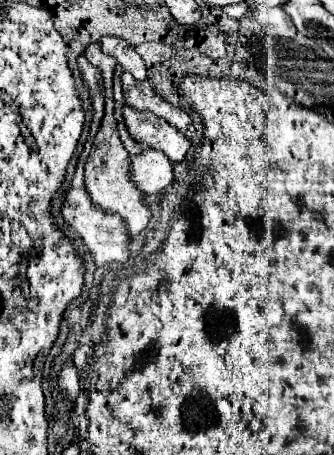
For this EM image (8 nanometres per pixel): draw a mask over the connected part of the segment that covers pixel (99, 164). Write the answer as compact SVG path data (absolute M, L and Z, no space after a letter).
M94 42L86 48L86 58L90 60L90 64L98 66L102 70L102 78L104 78L104 92L106 92L106 112L104 112L104 120L102 120L102 126L98 130L98 134L94 136L94 146L92 146L92 152L86 160L86 190L92 198L92 202L102 208L104 212L110 212L110 214L120 214L126 224L128 224L128 230L132 236L140 234L150 218L152 218L152 210L150 206L146 204L146 196L136 188L136 184L132 182L132 174L130 174L130 158L128 158L128 152L126 148L122 146L120 142L120 136L118 136L118 128L116 128L116 118L114 118L114 98L112 98L112 74L114 74L114 66L116 66L116 60L112 60L112 56L104 54L100 50L100 42Z

